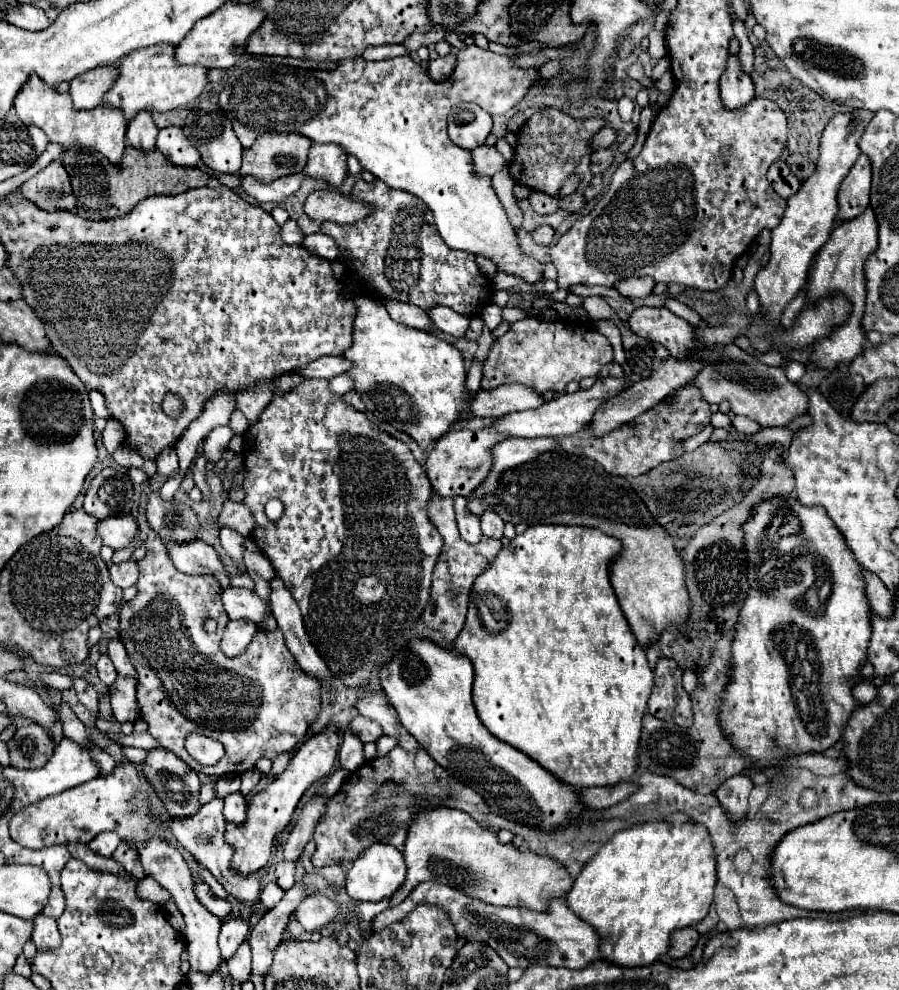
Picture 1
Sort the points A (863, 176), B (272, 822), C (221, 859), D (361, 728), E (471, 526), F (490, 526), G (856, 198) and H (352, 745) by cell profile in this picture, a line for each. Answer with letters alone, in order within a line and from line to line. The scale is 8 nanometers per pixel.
A G
B
C
D
E
F
H

